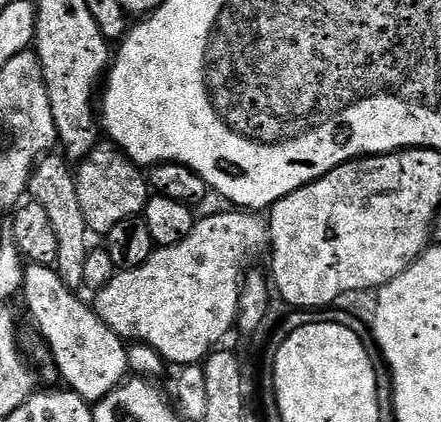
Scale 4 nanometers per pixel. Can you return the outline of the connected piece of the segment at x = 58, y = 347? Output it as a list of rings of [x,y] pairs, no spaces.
[[[32,263],[22,272],[20,299],[26,302],[26,307],[30,310],[35,325],[38,326],[37,334],[45,340],[50,349],[50,355],[53,356],[54,364],[58,367],[61,382],[66,382],[63,384],[69,390],[75,391],[87,403],[97,405],[104,397],[108,397],[108,393],[112,393],[121,383],[125,383],[131,374],[128,365],[128,347],[120,336],[112,333],[108,325],[104,325],[104,321],[94,312],[93,306],[87,300],[85,303],[78,294],[75,288],[69,287],[59,277],[54,267]]]

